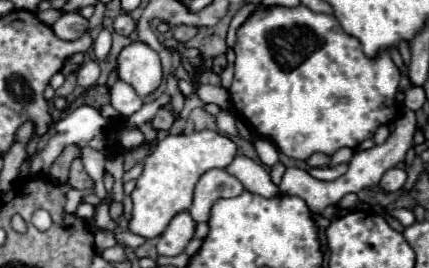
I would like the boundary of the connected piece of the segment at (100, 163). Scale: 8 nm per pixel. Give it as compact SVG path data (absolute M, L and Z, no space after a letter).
M85 147L81 161L83 161L87 173L91 175L91 179L94 181L94 192L101 202L107 196L104 186L105 156L95 149Z

